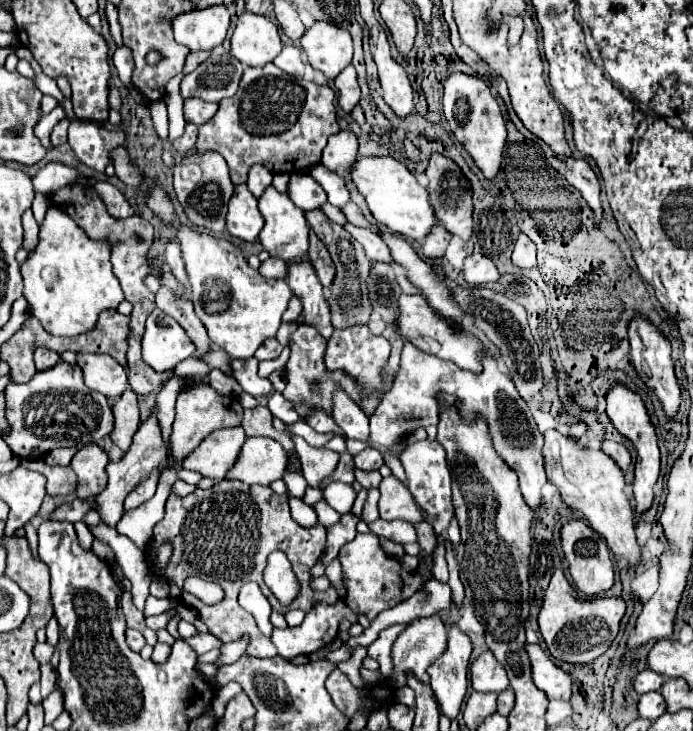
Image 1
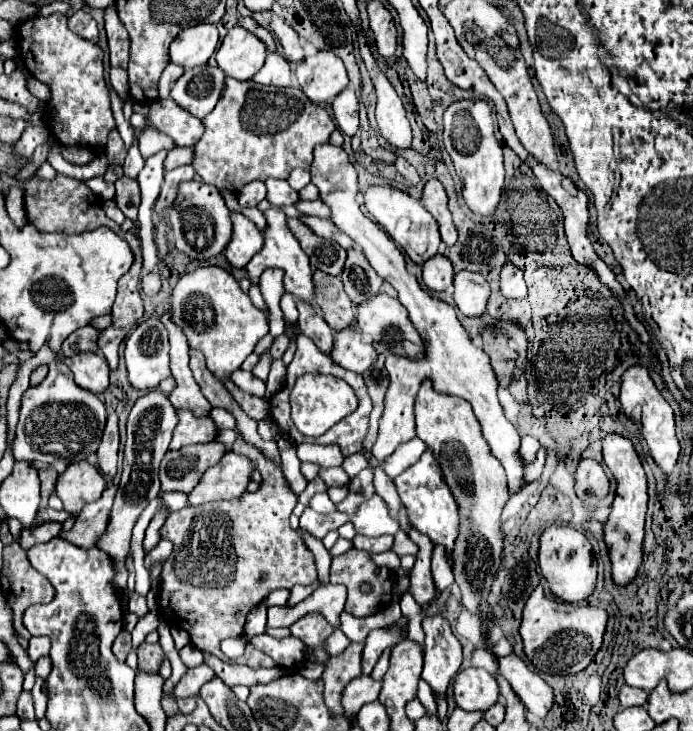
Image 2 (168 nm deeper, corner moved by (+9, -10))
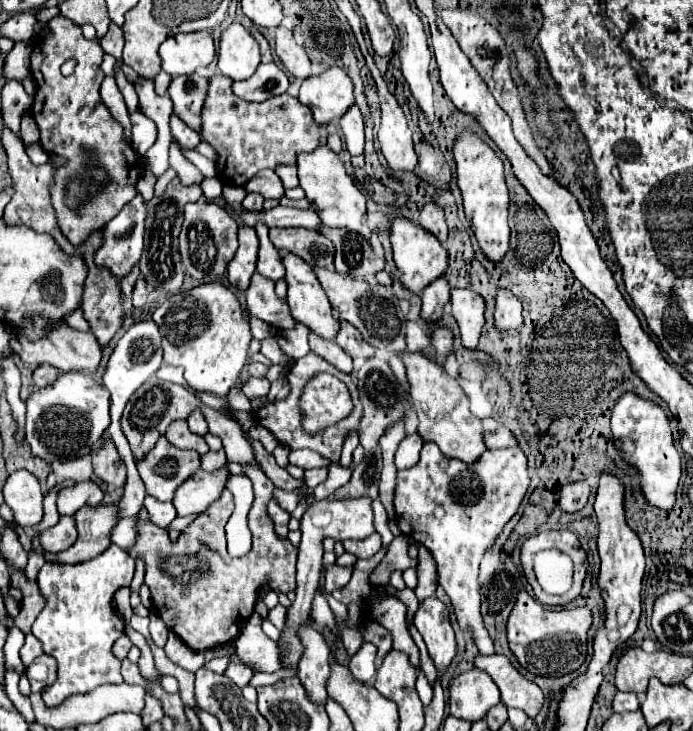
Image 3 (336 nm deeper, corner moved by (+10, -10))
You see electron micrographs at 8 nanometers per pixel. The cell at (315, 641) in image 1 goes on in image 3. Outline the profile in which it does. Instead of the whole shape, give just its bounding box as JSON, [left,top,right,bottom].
[236,626,278,674]

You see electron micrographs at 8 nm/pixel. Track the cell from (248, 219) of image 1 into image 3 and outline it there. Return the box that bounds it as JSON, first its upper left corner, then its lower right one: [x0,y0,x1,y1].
[228,226,258,290]

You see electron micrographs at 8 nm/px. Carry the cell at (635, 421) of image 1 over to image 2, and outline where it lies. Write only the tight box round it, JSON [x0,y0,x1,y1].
[601,434,649,586]

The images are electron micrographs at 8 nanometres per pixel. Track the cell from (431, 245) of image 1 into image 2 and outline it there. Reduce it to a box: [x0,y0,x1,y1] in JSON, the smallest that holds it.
[421,254,453,292]

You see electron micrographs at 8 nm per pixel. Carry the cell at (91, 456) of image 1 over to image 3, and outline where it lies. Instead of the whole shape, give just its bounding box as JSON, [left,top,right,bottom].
[58,482,104,516]

